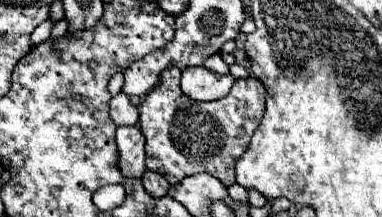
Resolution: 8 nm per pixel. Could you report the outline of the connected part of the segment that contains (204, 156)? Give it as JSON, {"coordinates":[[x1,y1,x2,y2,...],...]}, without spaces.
{"coordinates":[[167,68,139,106,147,168,163,174,169,184,177,184,197,172,207,172,229,186,235,182,235,160,245,152,265,112,265,88,255,76,247,76,235,80,227,96,215,102,195,102,181,92,179,80,181,70]]}

